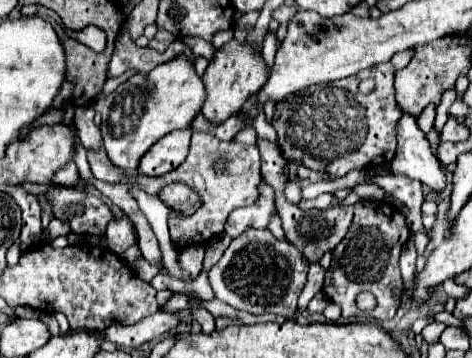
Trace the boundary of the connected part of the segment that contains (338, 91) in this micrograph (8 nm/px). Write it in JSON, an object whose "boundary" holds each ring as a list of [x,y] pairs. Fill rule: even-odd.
{"boundary":[[[383,63],[361,75],[351,75],[347,79],[323,85],[311,85],[309,89],[277,103],[273,127],[279,135],[279,145],[285,157],[297,159],[311,169],[329,171],[333,177],[343,177],[351,169],[391,163],[397,147],[397,119],[399,111],[395,107],[393,67],[391,63]],[[363,77],[371,77],[377,83],[367,95],[359,91]]]}

